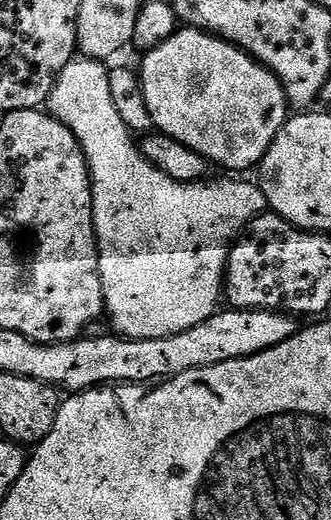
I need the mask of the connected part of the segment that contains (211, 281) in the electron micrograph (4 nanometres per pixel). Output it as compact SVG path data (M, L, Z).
M74 58L59 74L49 95L47 111L73 131L89 167L99 274L112 331L132 340L171 338L183 334L183 330L191 330L191 326L199 326L199 322L207 322L219 310L217 303L223 300L225 266L229 263L231 245L254 216L266 211L260 186L241 180L245 178L185 183L158 170L141 153L134 133L119 118L119 110L111 102L109 68L100 60Z

